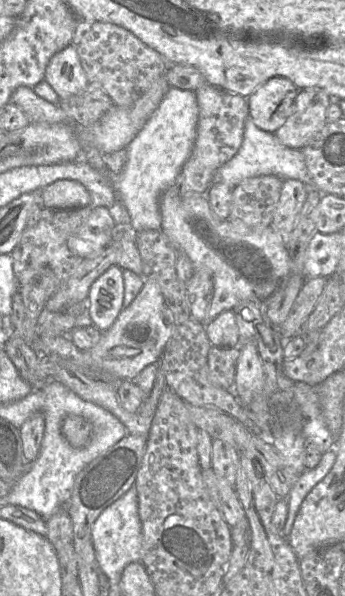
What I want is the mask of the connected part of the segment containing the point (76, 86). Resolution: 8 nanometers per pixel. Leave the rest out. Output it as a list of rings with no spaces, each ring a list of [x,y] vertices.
[[[72,44],[51,58],[44,81],[55,90],[60,100],[78,94],[89,85],[76,48]]]

